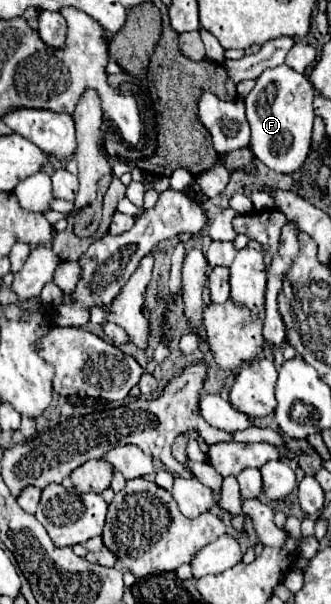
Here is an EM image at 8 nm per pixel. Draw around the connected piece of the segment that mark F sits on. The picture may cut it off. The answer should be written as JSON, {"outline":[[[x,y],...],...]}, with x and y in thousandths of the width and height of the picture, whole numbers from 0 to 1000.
{"outline":[[[873,108],[801,114],[764,151],[740,161],[746,197],[758,207],[758,247],[782,267],[837,286],[897,283],[940,247],[940,214],[952,200],[946,187],[952,147],[921,121],[897,121]]]}

